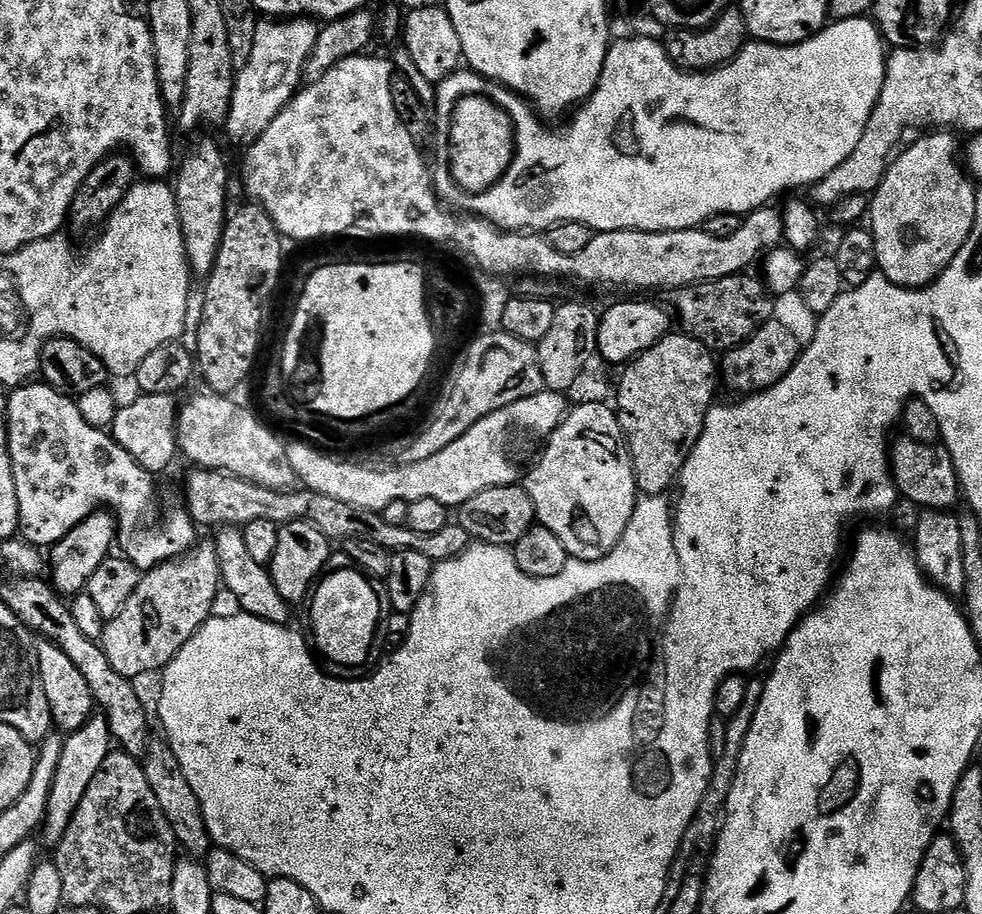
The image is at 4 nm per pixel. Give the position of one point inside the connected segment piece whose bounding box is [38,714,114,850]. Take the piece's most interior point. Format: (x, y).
(83, 752)

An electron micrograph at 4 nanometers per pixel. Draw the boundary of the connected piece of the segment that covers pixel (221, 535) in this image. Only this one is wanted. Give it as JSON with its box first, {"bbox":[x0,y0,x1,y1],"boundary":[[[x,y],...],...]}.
{"bbox":[215,526,293,625],"boundary":[[[224,526],[215,533],[215,536],[220,583],[223,591],[229,592],[236,599],[236,604],[240,607],[237,609],[243,615],[262,618],[262,622],[287,625],[291,621],[288,619],[291,618],[293,609],[288,600],[282,598],[282,594],[278,594],[278,586],[274,586],[271,571],[265,565],[254,562],[254,558],[248,553],[243,531],[236,526]]]}

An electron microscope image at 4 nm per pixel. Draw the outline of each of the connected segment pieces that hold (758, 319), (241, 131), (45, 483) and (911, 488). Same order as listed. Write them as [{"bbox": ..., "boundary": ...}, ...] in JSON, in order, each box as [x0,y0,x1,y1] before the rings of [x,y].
[{"bbox":[667,275,777,354],"boundary":[[[752,275],[727,276],[714,282],[671,289],[667,293],[667,307],[685,336],[702,342],[702,346],[714,354],[729,352],[742,346],[742,342],[749,340],[767,320],[777,315],[776,304],[772,301],[775,299],[768,291],[767,283],[759,275]]]},{"bbox":[226,18,319,146],"boundary":[[[264,18],[257,23],[254,51],[250,53],[250,62],[239,65],[226,121],[228,136],[234,143],[241,146],[251,144],[292,103],[292,97],[305,79],[304,67],[319,34],[317,21],[311,18]]]},{"bbox":[8,382,198,573],"boundary":[[[29,382],[8,397],[8,449],[14,470],[14,490],[18,492],[19,535],[27,543],[41,549],[57,544],[78,522],[90,514],[110,510],[118,525],[118,548],[141,573],[157,568],[159,564],[186,554],[197,547],[198,525],[187,511],[172,512],[165,520],[156,513],[156,484],[148,472],[122,446],[112,441],[105,429],[90,426],[78,410],[75,399],[43,382]]]},{"bbox":[890,435,962,512],"boundary":[[[901,435],[901,440],[893,439],[890,444],[890,467],[892,470],[892,480],[896,484],[897,493],[904,496],[912,504],[917,504],[917,509],[931,510],[934,512],[947,512],[955,509],[956,503],[961,503],[962,489],[960,487],[960,477],[956,470],[956,463],[952,461],[952,455],[947,448],[939,443],[927,444],[916,441],[914,438]]]}]

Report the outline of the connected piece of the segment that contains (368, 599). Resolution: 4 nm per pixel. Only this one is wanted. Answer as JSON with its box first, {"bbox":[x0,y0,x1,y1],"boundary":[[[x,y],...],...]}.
{"bbox":[310,568,382,666],"boundary":[[[349,568],[350,570],[338,570],[332,574],[327,573],[318,583],[315,587],[315,590],[313,591],[313,594],[310,598],[310,605],[312,604],[312,608],[310,610],[310,618],[312,620],[312,630],[314,632],[314,638],[312,637],[313,643],[315,644],[315,647],[317,648],[317,651],[319,650],[332,662],[340,665],[340,666],[360,666],[362,665],[368,658],[370,654],[370,650],[372,648],[372,644],[375,645],[376,642],[376,631],[379,628],[379,625],[382,620],[382,611],[380,612],[380,600],[382,604],[382,598],[380,595],[380,598],[375,590],[375,588],[370,584],[371,579],[365,574],[360,572],[359,569],[356,568]]]}

